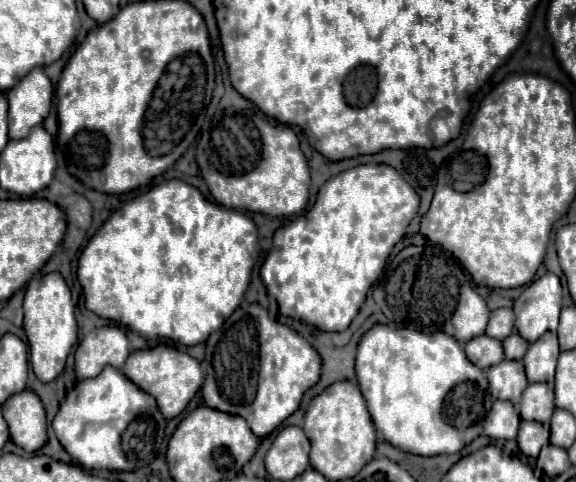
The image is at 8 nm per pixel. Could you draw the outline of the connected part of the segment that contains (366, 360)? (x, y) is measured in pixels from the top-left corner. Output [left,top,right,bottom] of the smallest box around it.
[356,324,488,457]

